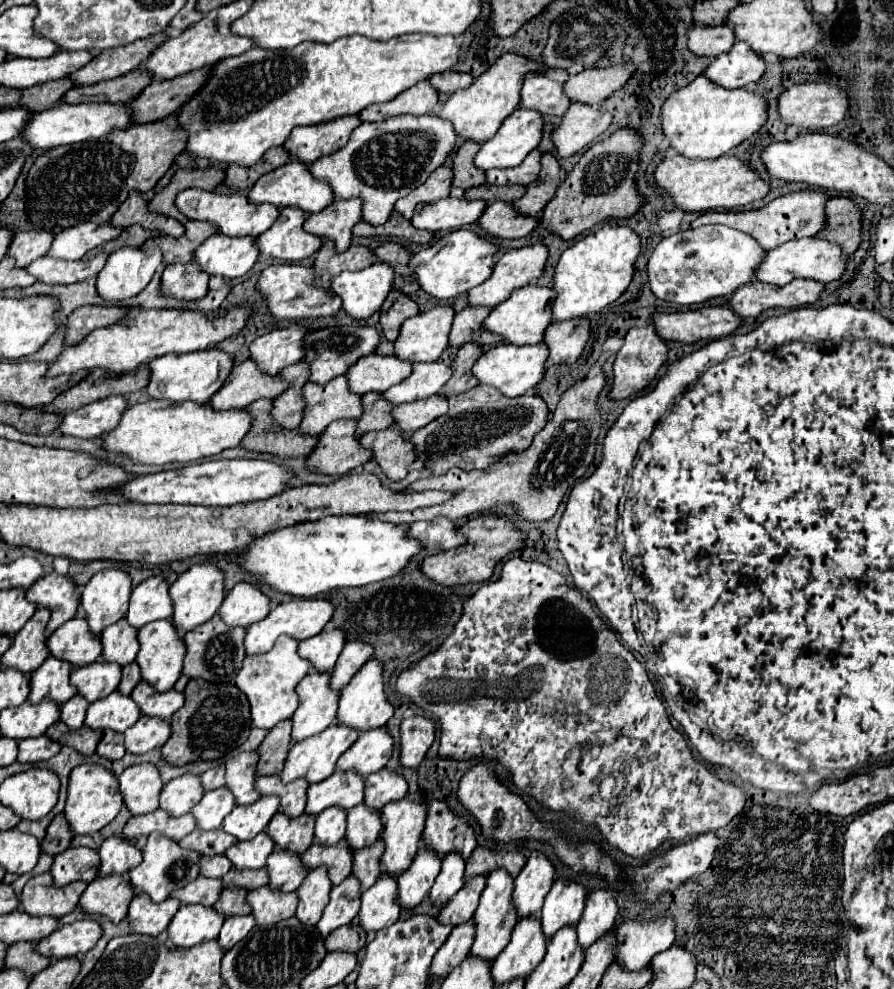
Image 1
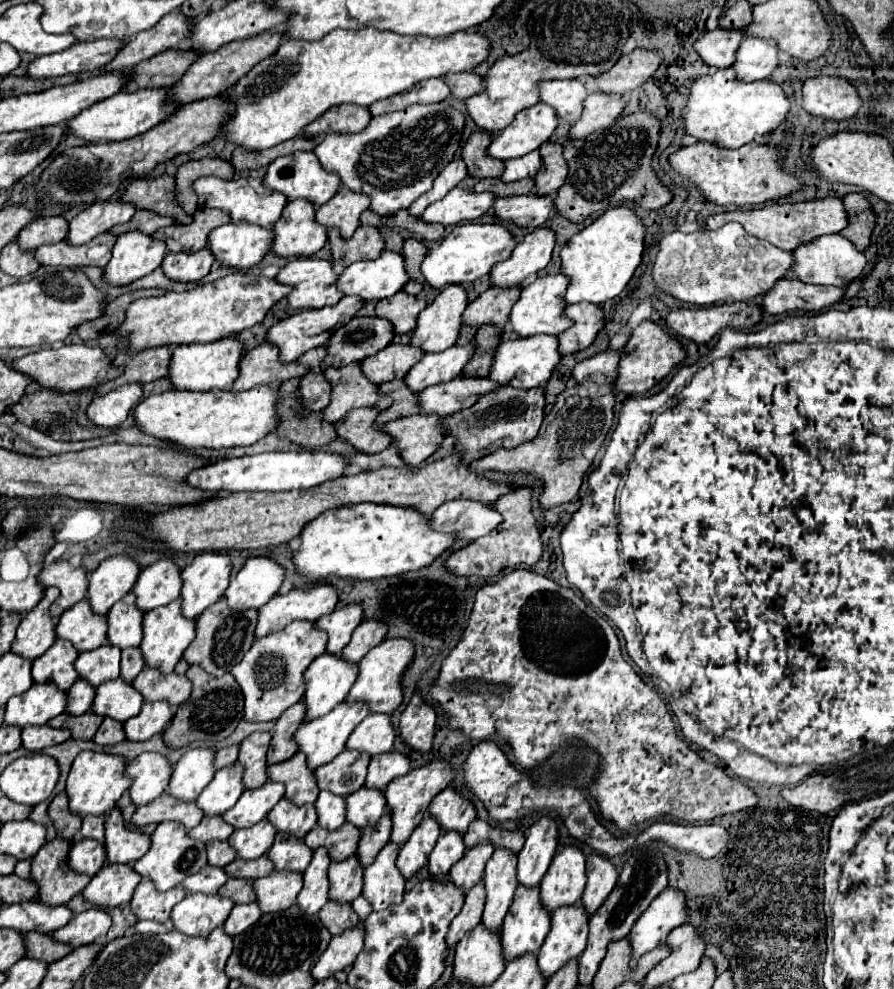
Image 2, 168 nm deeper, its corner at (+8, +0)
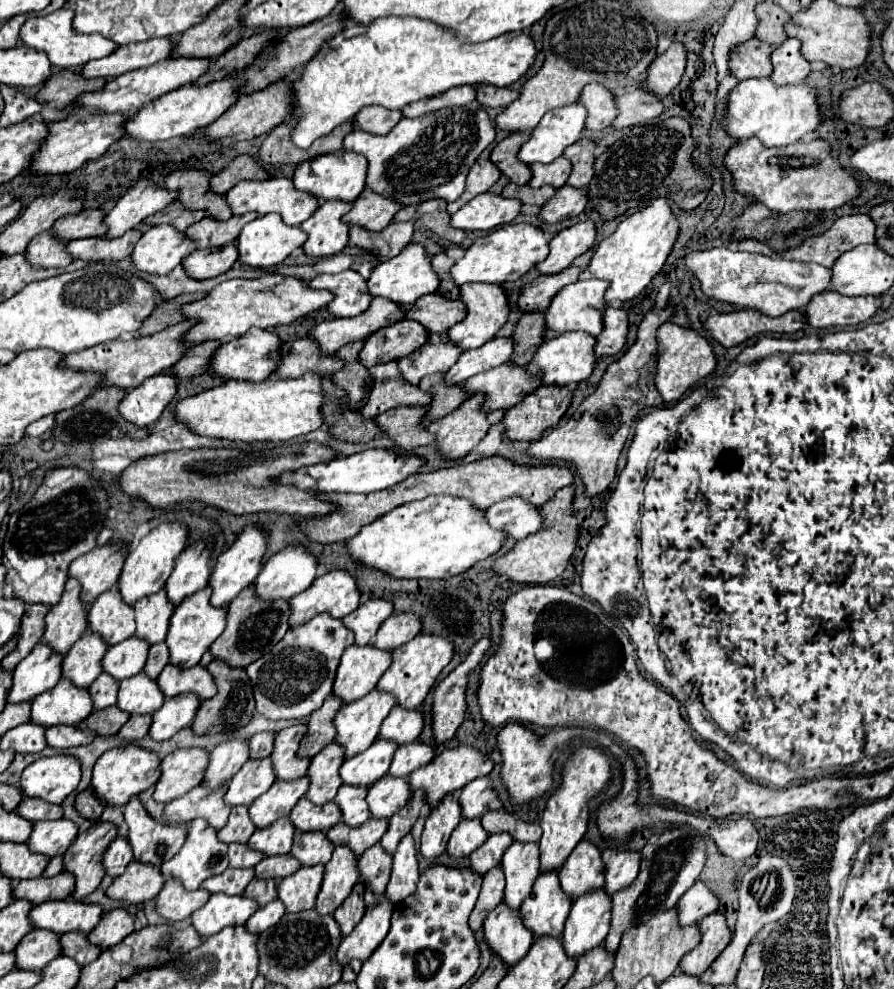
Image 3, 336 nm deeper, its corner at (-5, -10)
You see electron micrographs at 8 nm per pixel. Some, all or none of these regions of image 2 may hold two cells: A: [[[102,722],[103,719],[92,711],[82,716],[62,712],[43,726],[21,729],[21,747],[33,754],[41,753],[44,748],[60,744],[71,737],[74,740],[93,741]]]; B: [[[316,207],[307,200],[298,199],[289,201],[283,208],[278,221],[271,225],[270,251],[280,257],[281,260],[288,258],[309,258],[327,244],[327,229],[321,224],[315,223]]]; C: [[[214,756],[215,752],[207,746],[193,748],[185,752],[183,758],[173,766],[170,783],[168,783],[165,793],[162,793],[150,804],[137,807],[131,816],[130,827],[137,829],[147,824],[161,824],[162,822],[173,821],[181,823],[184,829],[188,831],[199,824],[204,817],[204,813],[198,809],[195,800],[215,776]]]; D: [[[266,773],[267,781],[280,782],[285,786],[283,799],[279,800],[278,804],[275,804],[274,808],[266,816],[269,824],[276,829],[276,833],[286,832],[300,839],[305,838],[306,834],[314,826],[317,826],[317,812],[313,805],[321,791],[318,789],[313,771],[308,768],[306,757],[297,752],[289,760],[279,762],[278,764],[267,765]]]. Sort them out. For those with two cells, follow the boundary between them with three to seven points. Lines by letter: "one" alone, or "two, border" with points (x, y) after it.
A: two, border (48, 725), (64, 727), (71, 736)
B: one
C: two, border (164, 793), (182, 801), (194, 801)
D: two, border (283, 799), (288, 799), (297, 805), (313, 804)

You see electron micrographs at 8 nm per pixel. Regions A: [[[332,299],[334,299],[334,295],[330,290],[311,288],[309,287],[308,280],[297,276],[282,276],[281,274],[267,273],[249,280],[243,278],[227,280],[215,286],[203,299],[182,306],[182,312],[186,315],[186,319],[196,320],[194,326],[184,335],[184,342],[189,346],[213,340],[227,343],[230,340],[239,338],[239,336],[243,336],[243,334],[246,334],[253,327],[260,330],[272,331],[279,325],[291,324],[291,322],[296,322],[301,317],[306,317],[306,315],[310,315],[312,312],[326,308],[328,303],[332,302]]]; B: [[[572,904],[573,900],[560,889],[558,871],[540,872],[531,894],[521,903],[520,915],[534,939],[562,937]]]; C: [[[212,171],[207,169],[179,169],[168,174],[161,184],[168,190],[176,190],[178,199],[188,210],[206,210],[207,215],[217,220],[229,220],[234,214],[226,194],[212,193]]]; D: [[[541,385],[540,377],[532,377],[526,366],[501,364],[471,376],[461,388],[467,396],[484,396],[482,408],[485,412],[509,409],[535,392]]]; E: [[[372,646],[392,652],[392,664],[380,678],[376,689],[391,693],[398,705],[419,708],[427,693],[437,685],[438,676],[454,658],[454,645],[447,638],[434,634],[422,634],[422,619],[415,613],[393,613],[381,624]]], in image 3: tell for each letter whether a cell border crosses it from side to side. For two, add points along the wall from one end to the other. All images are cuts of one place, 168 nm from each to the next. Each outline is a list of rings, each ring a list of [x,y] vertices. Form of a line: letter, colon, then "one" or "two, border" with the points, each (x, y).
A: one
B: one
C: one
D: one
E: two, border (421, 633), (419, 632), (408, 641), (399, 645), (392, 653)

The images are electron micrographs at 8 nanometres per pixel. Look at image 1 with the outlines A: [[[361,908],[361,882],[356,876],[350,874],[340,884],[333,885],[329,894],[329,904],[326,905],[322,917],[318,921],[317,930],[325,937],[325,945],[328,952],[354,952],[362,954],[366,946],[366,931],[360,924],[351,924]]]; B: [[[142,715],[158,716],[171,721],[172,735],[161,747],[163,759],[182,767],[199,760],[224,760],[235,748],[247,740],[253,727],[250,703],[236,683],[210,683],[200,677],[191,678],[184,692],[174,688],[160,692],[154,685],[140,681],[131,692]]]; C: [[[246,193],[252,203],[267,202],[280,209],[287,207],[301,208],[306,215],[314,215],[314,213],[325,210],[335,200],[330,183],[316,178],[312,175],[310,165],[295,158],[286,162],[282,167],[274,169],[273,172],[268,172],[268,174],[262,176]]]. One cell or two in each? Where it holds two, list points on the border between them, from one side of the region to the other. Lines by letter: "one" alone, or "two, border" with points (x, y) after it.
A: two, border (350, 924), (340, 925), (325, 937)
B: two, border (184, 692), (184, 702), (170, 717), (171, 720)
C: one

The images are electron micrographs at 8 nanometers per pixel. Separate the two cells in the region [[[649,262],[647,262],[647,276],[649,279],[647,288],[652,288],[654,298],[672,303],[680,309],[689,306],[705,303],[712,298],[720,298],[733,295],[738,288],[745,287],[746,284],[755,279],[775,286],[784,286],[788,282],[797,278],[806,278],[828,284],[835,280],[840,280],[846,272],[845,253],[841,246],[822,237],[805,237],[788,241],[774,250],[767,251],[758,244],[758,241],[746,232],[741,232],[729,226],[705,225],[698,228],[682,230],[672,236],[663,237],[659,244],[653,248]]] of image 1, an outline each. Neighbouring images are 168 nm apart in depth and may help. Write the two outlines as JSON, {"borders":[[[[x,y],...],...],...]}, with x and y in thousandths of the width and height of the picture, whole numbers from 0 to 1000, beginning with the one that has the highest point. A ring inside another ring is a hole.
{"borders":[[[[789,228],[781,231],[763,233],[752,239],[742,240],[737,247],[730,251],[726,265],[724,265],[724,279],[726,282],[724,291],[729,291],[732,301],[752,306],[761,312],[789,306],[796,301],[805,301],[820,298],[826,291],[845,283],[847,271],[851,270],[857,262],[858,253],[848,247],[848,244],[834,235],[829,235],[815,229]]],[[[900,240],[881,244],[866,253],[858,254],[857,262],[847,271],[845,282],[867,289],[877,289],[891,281],[902,281],[926,287],[940,283],[946,275],[945,256],[941,249],[919,240]]]]}

